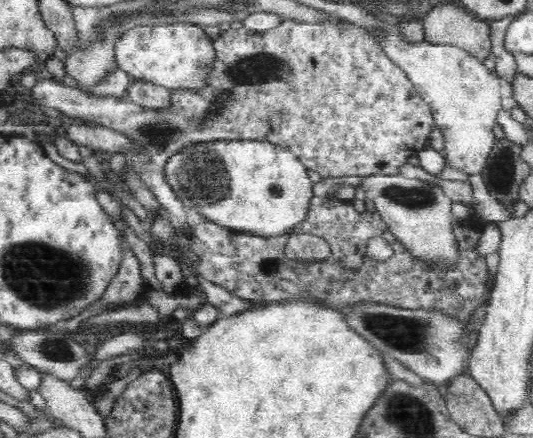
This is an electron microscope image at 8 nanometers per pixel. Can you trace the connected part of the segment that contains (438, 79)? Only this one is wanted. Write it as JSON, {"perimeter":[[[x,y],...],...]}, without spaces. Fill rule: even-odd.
{"perimeter":[[[390,26],[389,27],[389,33],[387,33],[387,37],[385,37],[385,42],[379,42],[379,40],[377,39],[378,43],[380,43],[380,45],[382,45],[382,47],[384,47],[385,52],[387,52],[387,54],[389,54],[389,56],[391,56],[391,59],[395,60],[395,63],[399,64],[399,67],[403,68],[403,70],[405,70],[405,72],[407,72],[407,75],[409,76],[409,79],[411,80],[411,82],[413,82],[413,84],[415,84],[415,88],[417,88],[417,91],[419,92],[419,95],[423,98],[423,100],[425,100],[425,102],[427,102],[430,105],[431,111],[432,111],[432,118],[434,119],[434,125],[435,127],[439,128],[439,131],[441,131],[441,133],[443,134],[443,147],[444,147],[444,154],[445,157],[447,158],[448,161],[448,167],[451,169],[457,169],[457,170],[461,170],[464,171],[465,173],[468,174],[480,174],[481,170],[485,167],[485,162],[487,161],[488,155],[490,154],[490,151],[493,149],[494,146],[494,131],[493,129],[493,124],[496,122],[498,113],[502,110],[502,98],[501,98],[501,81],[500,78],[496,75],[493,75],[492,73],[489,73],[485,68],[484,68],[484,64],[481,63],[480,61],[477,61],[477,59],[475,59],[474,57],[471,57],[466,51],[463,51],[462,49],[459,49],[457,47],[451,47],[451,46],[427,46],[427,44],[425,43],[421,43],[420,45],[417,46],[407,46],[407,44],[401,42],[401,39],[399,39],[399,36],[396,34],[396,26]]]}

